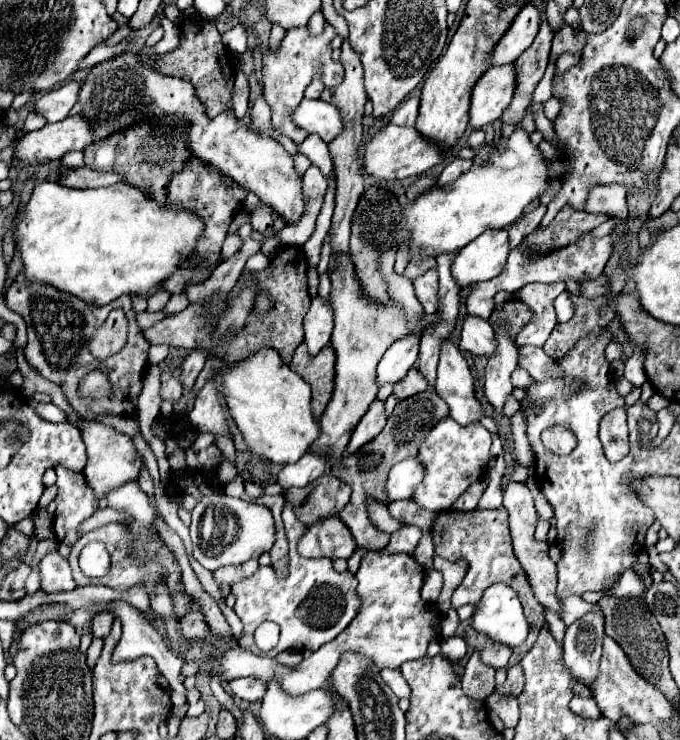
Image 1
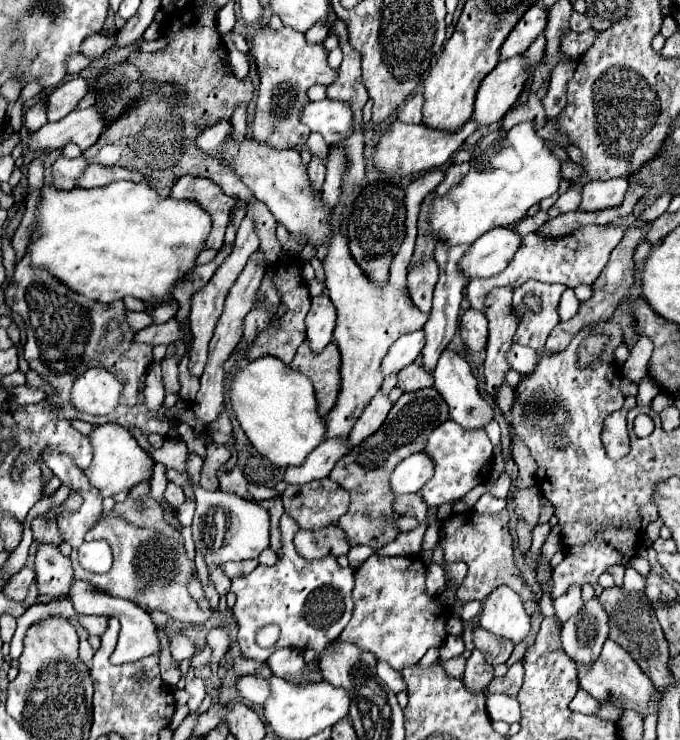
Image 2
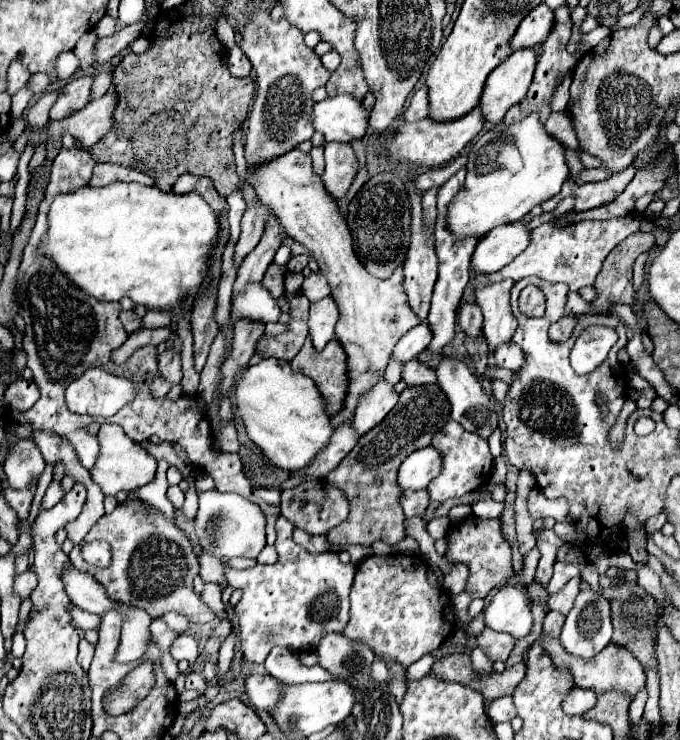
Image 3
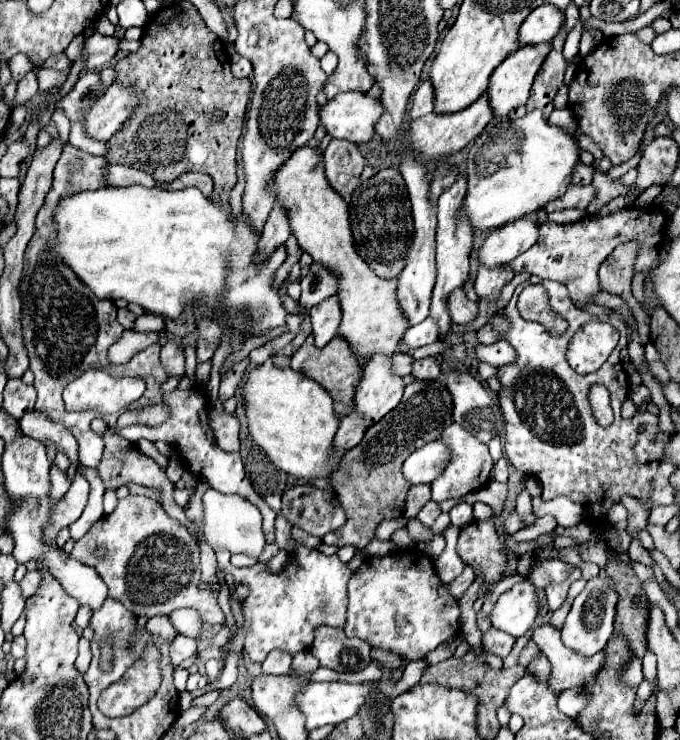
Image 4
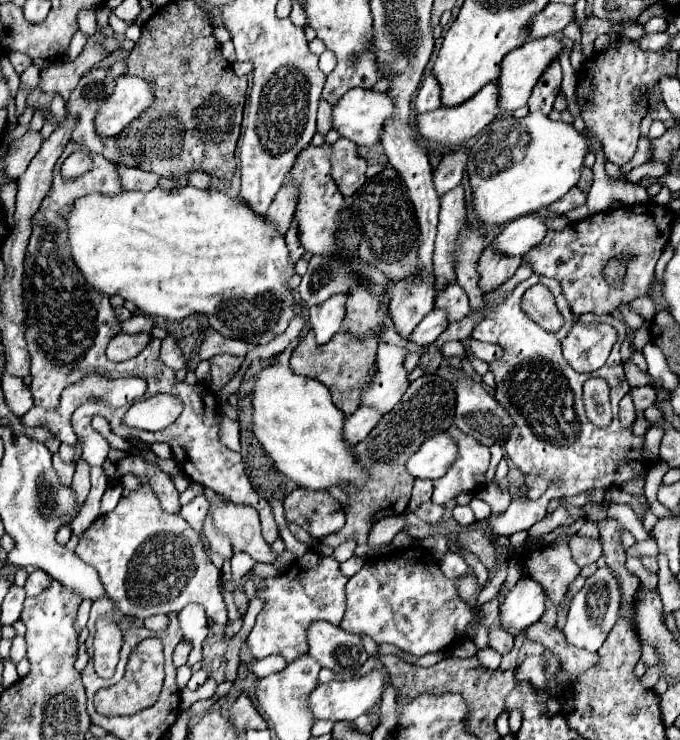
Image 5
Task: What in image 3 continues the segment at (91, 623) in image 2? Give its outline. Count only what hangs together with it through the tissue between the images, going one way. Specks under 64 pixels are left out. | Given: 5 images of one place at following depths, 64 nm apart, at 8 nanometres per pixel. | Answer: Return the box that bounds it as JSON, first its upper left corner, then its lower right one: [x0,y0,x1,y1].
[12,608,100,658]

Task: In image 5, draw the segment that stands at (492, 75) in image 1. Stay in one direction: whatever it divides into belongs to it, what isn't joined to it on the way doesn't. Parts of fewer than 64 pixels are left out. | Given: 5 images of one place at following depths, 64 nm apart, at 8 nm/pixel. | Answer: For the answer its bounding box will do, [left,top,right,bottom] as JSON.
[498,34,562,112]

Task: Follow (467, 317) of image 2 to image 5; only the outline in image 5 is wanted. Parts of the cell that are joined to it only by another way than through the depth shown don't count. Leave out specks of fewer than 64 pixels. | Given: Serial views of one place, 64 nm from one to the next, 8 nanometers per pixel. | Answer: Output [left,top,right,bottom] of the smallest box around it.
[436,284,470,322]

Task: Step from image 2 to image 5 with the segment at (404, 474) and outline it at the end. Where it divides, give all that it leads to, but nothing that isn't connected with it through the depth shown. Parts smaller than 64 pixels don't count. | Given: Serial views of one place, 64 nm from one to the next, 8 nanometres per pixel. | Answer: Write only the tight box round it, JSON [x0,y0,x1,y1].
[406,432,456,480]

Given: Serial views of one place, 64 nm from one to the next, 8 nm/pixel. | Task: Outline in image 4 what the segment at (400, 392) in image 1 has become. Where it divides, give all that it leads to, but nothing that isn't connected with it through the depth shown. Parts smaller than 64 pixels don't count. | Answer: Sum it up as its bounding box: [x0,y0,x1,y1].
[410,358,440,382]

